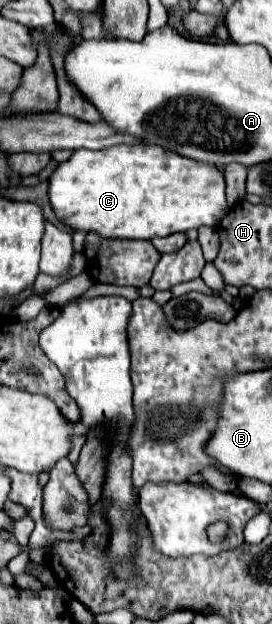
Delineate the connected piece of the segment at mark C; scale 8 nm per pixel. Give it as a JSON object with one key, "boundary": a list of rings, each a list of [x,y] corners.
{"boundary":[[[118,145],[104,151],[74,151],[68,161],[58,163],[52,171],[48,197],[58,221],[74,231],[96,233],[104,239],[152,239],[202,225],[216,227],[228,211],[224,187],[224,175],[216,165],[178,157],[178,153],[158,149],[158,145]]]}

